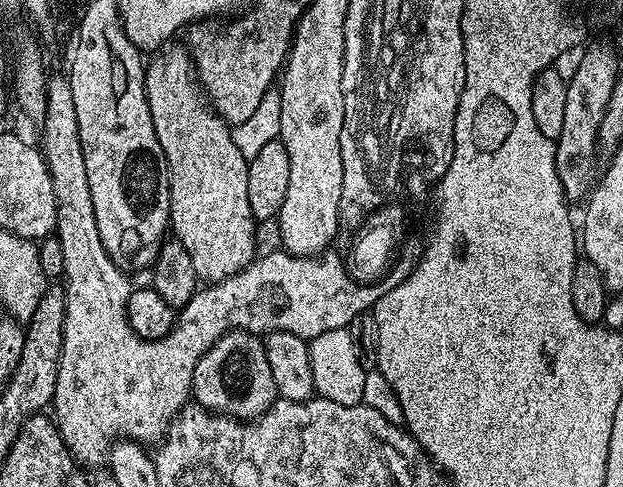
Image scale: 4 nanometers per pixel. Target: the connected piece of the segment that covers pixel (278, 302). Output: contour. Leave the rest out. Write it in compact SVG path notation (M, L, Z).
M50 78L46 82L45 88L47 89L47 109L43 116L43 122L40 124L42 127L39 150L45 156L45 163L49 167L49 176L53 178L53 192L57 198L57 229L55 238L63 245L63 265L65 266L63 283L66 283L63 287L65 292L63 345L61 346L61 360L57 362L57 380L55 381L55 393L53 394L51 411L55 416L57 429L65 441L65 446L69 448L78 464L104 464L109 458L109 449L114 441L132 441L142 445L150 445L149 443L153 443L152 445L160 444L161 440L165 438L165 434L169 432L169 427L173 424L173 418L181 412L182 407L190 402L195 365L199 365L199 361L208 353L211 345L215 345L215 341L222 339L227 332L250 331L252 335L264 337L276 331L286 331L287 333L295 333L295 337L308 341L319 337L323 333L327 333L331 329L348 327L356 319L362 318L372 308L373 304L377 302L379 298L378 292L373 292L374 288L372 286L362 285L354 280L349 275L346 260L341 255L340 257L337 256L336 250L330 249L320 257L298 257L290 255L284 249L276 249L277 251L269 251L266 255L264 253L258 254L253 262L246 265L243 270L234 275L228 275L221 283L215 283L198 290L197 294L193 296L193 300L185 307L180 308L173 328L161 339L140 339L131 329L129 314L127 313L127 305L131 294L131 286L129 287L130 276L115 265L115 261L109 256L107 249L103 249L103 241L99 237L99 225L95 221L95 205L91 201L91 185L87 185L87 161L83 161L83 145L79 141L79 121L75 117L75 97L71 97L71 85L68 78Z

